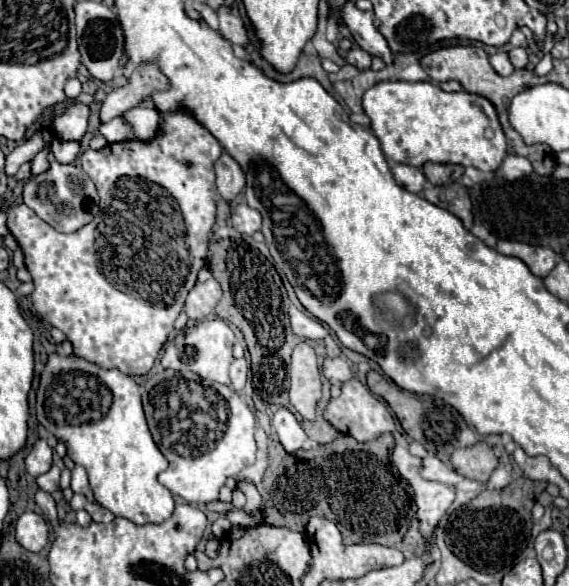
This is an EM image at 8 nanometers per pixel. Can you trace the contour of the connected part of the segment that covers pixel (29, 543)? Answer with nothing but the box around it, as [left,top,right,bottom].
[16,511,48,551]

